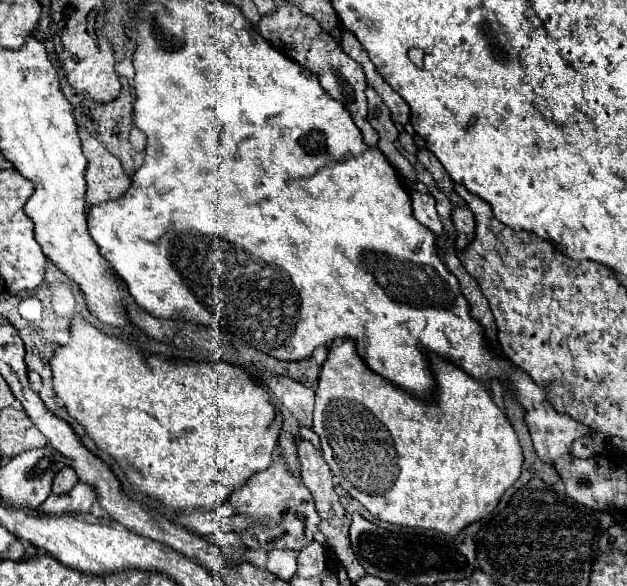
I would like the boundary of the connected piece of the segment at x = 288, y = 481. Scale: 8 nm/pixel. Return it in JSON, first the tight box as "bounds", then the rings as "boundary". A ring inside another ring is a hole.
{"bounds":[229,459,321,551],"boundary":[[[281,459],[273,461],[269,469],[255,473],[255,477],[251,477],[251,481],[247,481],[245,487],[235,489],[235,493],[229,497],[229,503],[233,505],[235,515],[245,515],[255,519],[253,527],[245,531],[237,531],[237,537],[245,549],[301,551],[305,545],[313,543],[319,533],[321,517],[315,511],[309,489],[299,481],[299,477],[289,473],[287,465]]]}

